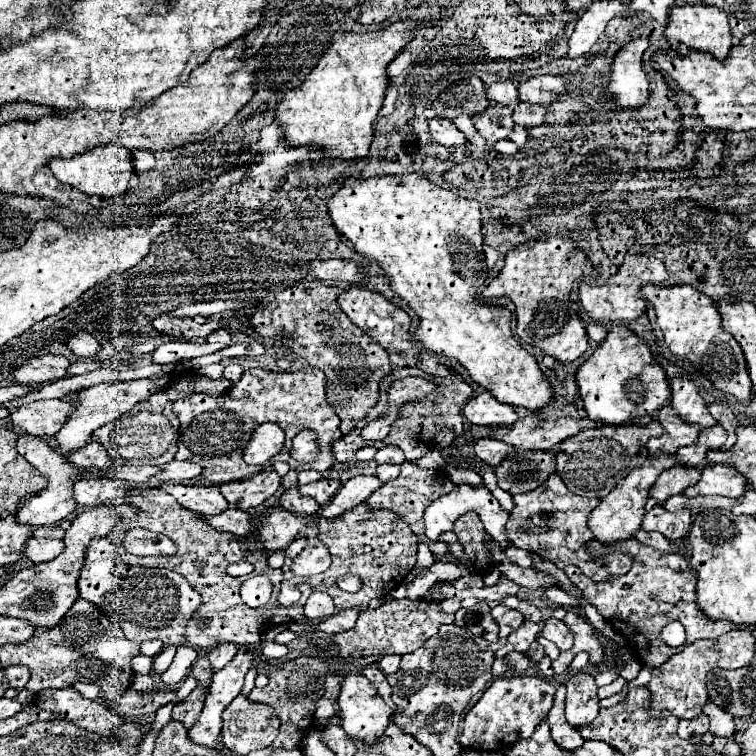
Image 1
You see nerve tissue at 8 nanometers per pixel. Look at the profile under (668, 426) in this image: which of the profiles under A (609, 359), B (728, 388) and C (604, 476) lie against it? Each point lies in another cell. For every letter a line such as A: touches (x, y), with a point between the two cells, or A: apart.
A: touches (660, 409)
B: apart
C: touches (654, 437)

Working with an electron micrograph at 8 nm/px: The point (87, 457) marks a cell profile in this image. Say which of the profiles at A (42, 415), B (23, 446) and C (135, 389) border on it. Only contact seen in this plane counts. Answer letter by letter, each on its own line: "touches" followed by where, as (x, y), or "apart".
A: apart
B: touches (73, 464)
C: touches (79, 448)

